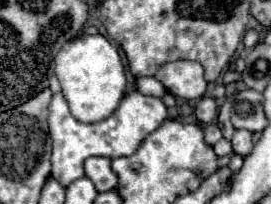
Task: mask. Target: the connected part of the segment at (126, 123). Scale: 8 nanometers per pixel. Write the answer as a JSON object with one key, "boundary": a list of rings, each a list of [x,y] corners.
{"boundary":[[[139,90],[123,96],[115,112],[93,124],[83,124],[71,116],[71,110],[67,106],[67,100],[61,92],[53,94],[51,106],[49,106],[49,136],[53,142],[53,154],[51,154],[51,176],[63,184],[69,186],[71,182],[85,176],[83,162],[91,156],[107,156],[107,158],[119,158],[119,156],[131,156],[141,146],[141,142],[167,118],[167,108],[159,98],[145,96]]]}

